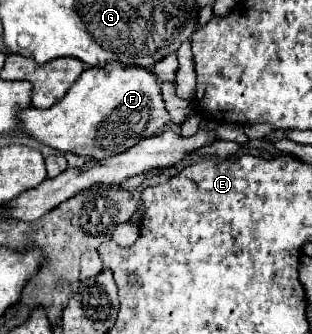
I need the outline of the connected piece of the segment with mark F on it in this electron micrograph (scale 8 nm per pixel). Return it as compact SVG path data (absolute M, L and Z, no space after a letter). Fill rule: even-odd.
M107 63L105 67L89 67L79 79L71 85L67 95L49 109L29 107L21 111L21 131L33 135L37 141L59 149L73 151L77 155L87 155L91 159L107 159L111 155L123 153L129 147L137 145L145 137L153 137L171 123L171 115L163 103L163 95L157 83L157 77L151 69L145 67L121 67L121 63Z

